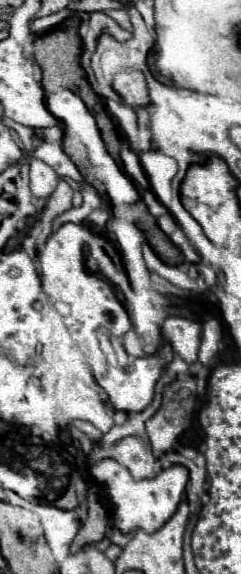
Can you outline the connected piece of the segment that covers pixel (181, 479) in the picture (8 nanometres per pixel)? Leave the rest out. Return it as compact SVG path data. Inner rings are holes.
M104 459L92 467L92 477L98 481L100 489L104 491L110 509L114 509L114 527L118 527L122 533L130 533L132 529L140 527L142 531L158 531L174 513L178 503L182 501L184 489L188 485L188 469L180 465L172 465L168 469L162 469L154 479L142 479L136 481L128 473L126 467L112 459Z

